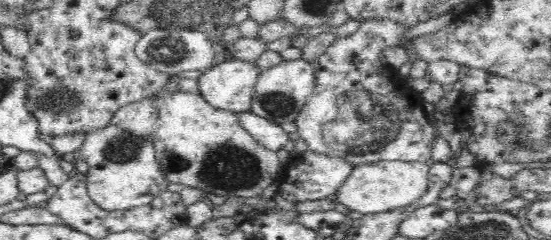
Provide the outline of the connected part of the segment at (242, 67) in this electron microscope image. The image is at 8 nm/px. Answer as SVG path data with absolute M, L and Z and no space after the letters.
M227 57L200 73L198 91L214 109L248 112L259 73L254 62Z

